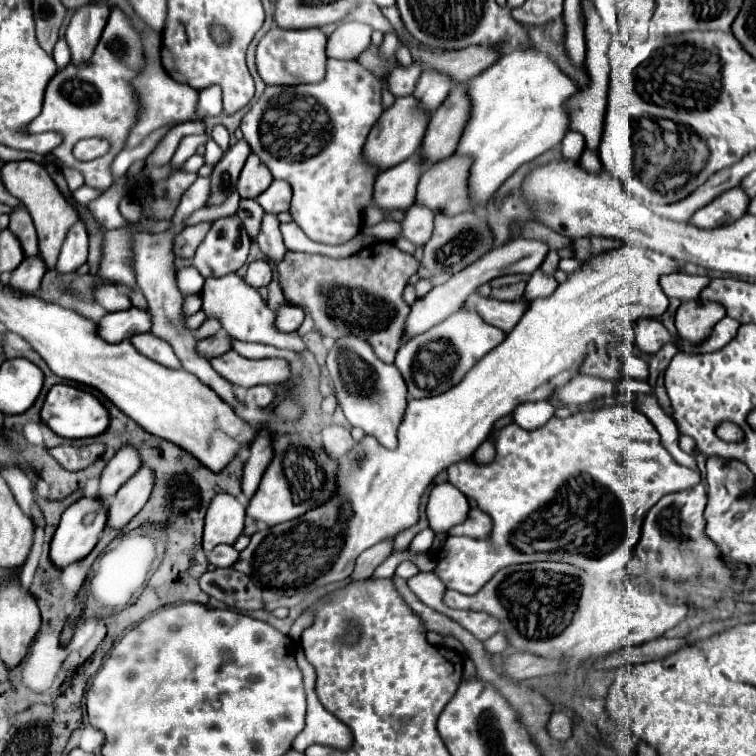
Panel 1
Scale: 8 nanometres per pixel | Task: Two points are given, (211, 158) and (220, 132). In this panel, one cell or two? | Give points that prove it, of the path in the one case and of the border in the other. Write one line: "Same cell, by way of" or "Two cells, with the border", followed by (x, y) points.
Two cells, with the border (210, 136), (212, 137), (212, 140), (215, 140), (225, 151)

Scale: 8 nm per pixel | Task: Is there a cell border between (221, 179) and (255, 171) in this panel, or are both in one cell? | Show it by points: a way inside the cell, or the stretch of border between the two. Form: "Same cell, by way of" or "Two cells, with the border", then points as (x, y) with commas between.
Two cells, with the border (237, 190), (237, 183), (241, 171), (243, 170), (244, 164), (246, 163), (246, 160), (248, 159), (248, 156), (251, 153)

